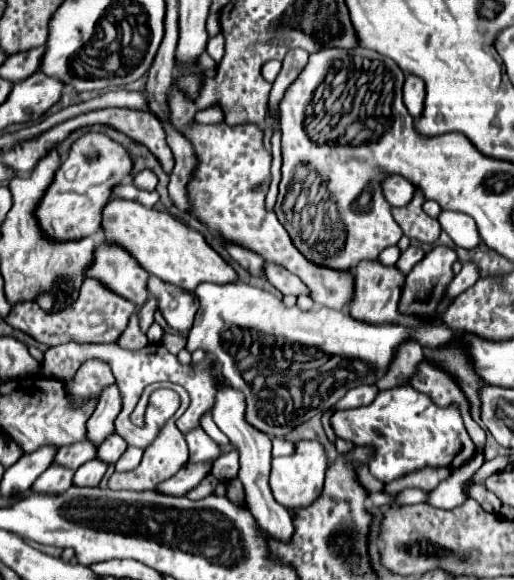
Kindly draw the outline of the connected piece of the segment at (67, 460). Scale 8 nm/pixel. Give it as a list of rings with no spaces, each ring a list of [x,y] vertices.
[[[85,439],[85,441],[81,441],[81,443],[61,447],[61,449],[57,451],[53,463],[61,463],[61,467],[71,467],[71,469],[75,471],[75,469],[79,469],[83,463],[95,459],[95,453],[97,453],[97,447]]]

